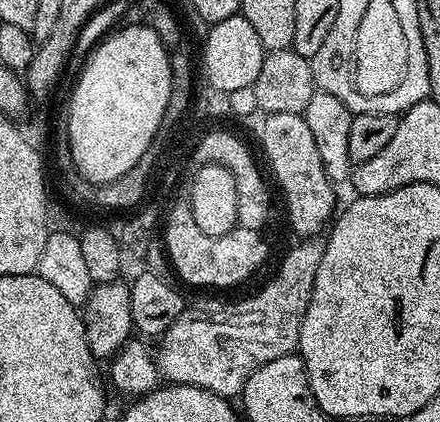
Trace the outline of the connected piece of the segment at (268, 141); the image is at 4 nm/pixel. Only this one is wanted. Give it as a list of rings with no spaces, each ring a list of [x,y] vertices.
[[[267,114],[260,129],[260,145],[264,148],[264,157],[284,192],[284,205],[288,208],[288,221],[297,233],[297,238],[312,239],[325,232],[326,226],[337,212],[334,182],[326,175],[322,167],[322,158],[318,156],[318,147],[314,144],[314,135],[306,127],[303,115]]]

